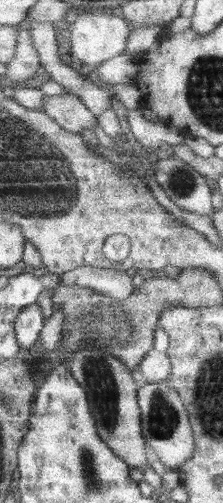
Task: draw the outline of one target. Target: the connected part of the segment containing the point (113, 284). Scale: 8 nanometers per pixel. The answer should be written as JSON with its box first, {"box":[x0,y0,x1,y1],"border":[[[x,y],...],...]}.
{"box":[63,266,136,301],"border":[[[81,266],[63,273],[63,283],[67,286],[81,285],[83,288],[97,289],[104,295],[127,301],[136,289],[131,276],[125,270]]]}

